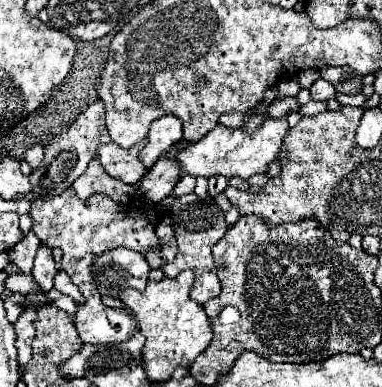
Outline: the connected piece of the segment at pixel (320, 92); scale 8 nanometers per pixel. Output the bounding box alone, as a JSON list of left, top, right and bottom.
[310,78,336,100]

